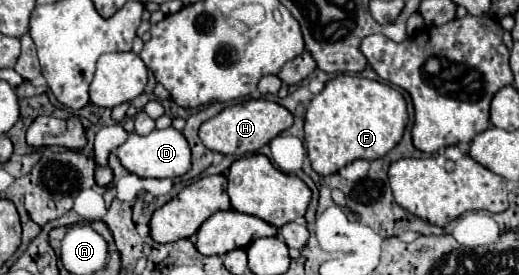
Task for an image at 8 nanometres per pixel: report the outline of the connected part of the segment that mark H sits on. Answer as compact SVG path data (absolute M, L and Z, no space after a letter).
M250 99L244 103L230 105L226 109L222 109L218 115L214 115L212 119L204 121L200 125L200 141L210 151L218 151L224 155L256 153L260 147L270 143L276 135L290 129L292 121L294 121L292 113L288 109L284 109L282 105L278 105L274 101L266 101L266 99Z

